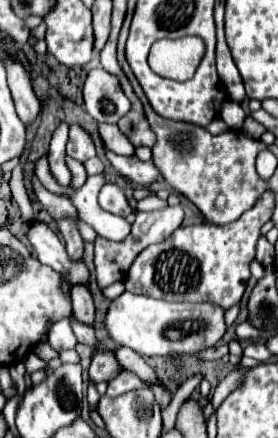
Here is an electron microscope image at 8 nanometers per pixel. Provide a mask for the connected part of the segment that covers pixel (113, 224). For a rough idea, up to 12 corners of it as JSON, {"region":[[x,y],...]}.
{"region":[[104,175],[88,177],[70,197],[100,237],[124,241],[130,223],[98,205]]}

